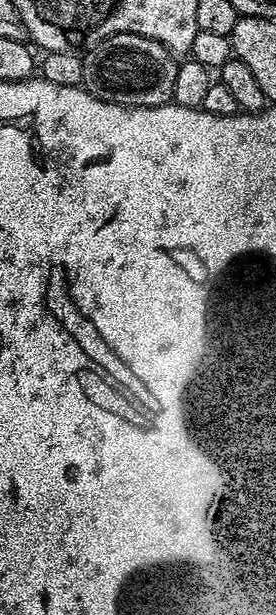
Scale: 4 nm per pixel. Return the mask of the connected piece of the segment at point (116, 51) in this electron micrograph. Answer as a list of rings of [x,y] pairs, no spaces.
[[[112,34],[104,38],[99,44],[93,45],[82,56],[84,66],[84,78],[81,87],[91,92],[96,98],[104,102],[122,104],[125,108],[155,108],[161,104],[169,104],[174,99],[172,86],[176,82],[176,70],[179,61],[174,53],[168,51],[159,40],[144,38],[140,34]]]

